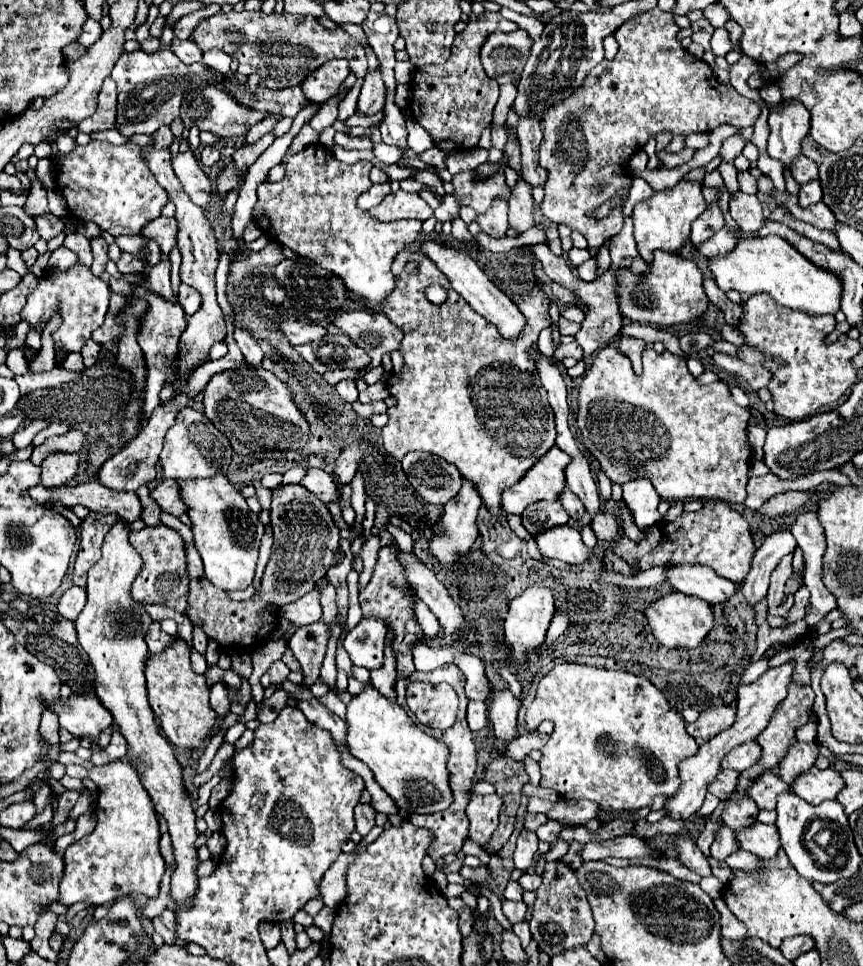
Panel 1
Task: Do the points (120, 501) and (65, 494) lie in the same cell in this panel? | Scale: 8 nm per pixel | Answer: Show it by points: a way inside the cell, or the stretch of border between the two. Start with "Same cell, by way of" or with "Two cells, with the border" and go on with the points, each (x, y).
Same cell, by way of (93, 497)

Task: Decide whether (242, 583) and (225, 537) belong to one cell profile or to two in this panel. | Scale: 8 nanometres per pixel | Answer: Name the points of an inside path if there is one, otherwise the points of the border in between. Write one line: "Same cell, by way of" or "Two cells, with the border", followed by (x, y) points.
Same cell, by way of (225, 560)

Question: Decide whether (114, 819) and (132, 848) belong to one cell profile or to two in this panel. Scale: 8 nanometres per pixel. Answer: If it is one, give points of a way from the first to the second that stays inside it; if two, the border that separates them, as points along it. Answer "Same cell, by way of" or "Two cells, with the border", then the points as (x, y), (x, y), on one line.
Same cell, by way of (123, 833)

